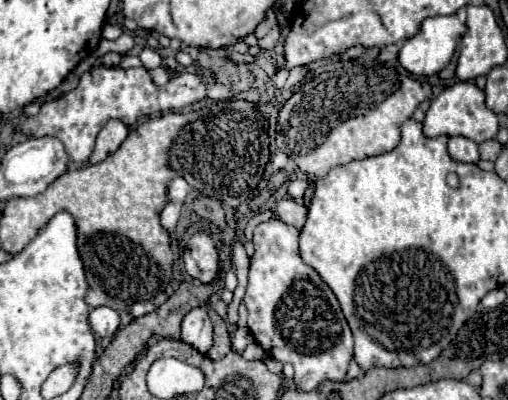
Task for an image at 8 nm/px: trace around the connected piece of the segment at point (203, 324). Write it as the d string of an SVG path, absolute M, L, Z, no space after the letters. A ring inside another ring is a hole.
M191 309L181 323L181 341L195 347L199 353L207 355L213 347L213 325L205 309Z

